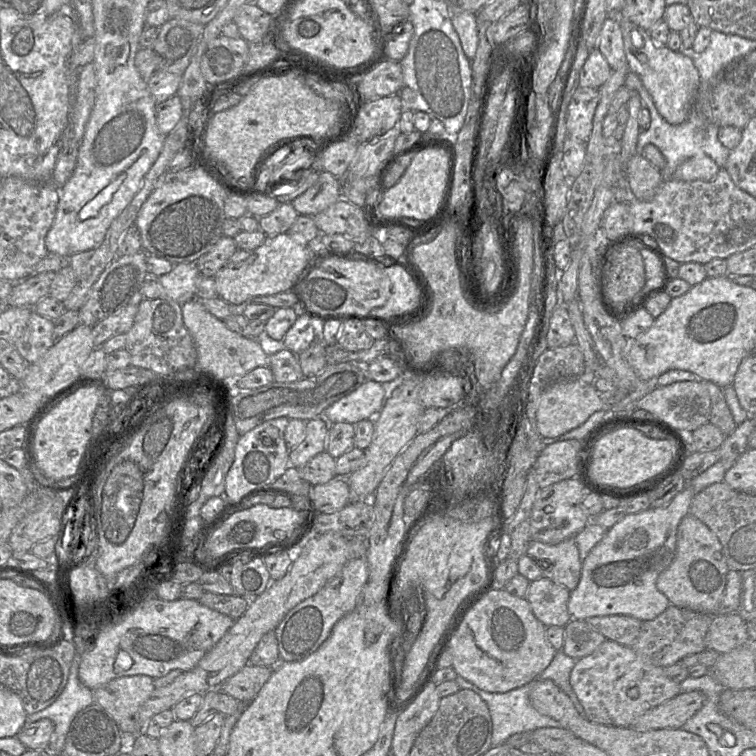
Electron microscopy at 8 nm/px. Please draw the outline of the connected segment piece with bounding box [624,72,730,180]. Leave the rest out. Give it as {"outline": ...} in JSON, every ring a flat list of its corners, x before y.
{"outline":[[628,72,624,85,628,87,630,91,635,91,639,94,643,107,646,107,649,110,651,117,649,128,642,130,639,133,636,144,636,154,642,154,642,151,647,144,655,145,666,160,665,167,660,170,664,180,672,178,673,173,682,162,698,154,708,155,720,168,724,168,730,150,726,148,718,139,717,133,719,126,710,122,700,110,696,110,695,107,693,107,688,117,683,122,673,125,668,123,660,115,651,95,643,86,637,74]]}

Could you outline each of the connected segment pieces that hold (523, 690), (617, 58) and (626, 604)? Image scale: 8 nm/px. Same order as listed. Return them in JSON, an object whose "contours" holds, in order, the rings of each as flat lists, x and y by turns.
{"contours":[[[457,676,455,681,460,689,468,689,477,693,481,699,487,704,491,720,492,720,492,747,500,746,513,734,520,732,532,732,537,728,562,728,562,724,545,715,540,714,529,701,529,692,531,683,528,683,519,688,513,689,506,693,489,693,474,684,470,683,461,676]],[[608,16,601,28,597,48,612,70,626,67,624,42,618,16]],[[686,483,684,489,668,504,636,514,627,514,607,530,605,536,582,561,579,583,570,591,568,612,572,619,585,620,594,616,627,615,640,621,649,621,668,608,670,603,667,597,656,588,656,579,674,558,677,528,682,518,689,514,694,495,695,493]]]}

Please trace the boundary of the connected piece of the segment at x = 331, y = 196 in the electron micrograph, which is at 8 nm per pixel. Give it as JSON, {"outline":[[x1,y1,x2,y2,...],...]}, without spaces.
{"outline":[[323,171,316,183,296,197,291,204,299,215,315,216,340,198,340,185,337,178]]}

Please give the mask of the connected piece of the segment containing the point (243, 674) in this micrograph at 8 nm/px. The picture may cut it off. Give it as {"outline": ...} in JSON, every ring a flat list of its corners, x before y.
{"outline":[[247,664,220,684,220,692,225,692,241,703,249,703,269,680,273,668]]}

